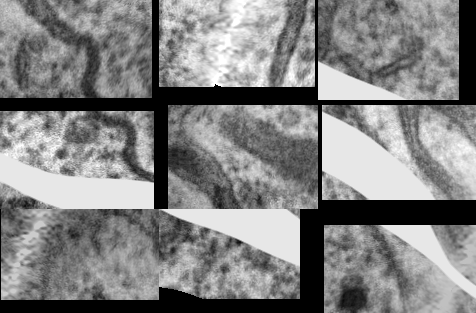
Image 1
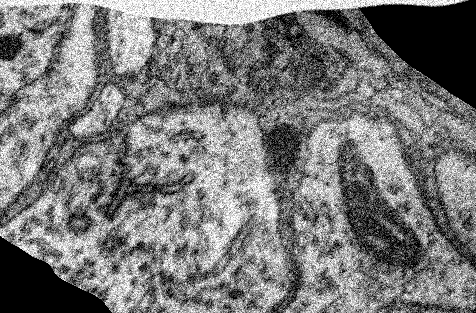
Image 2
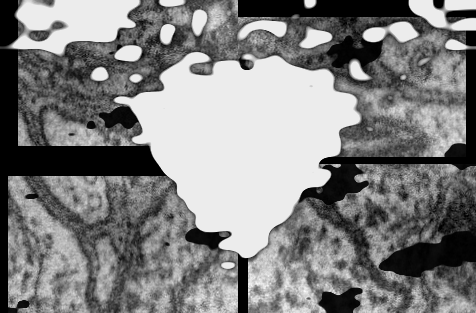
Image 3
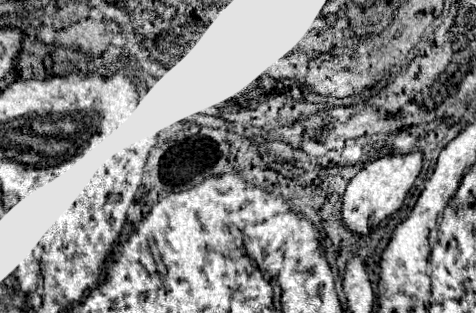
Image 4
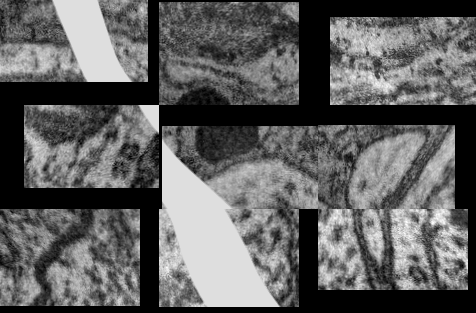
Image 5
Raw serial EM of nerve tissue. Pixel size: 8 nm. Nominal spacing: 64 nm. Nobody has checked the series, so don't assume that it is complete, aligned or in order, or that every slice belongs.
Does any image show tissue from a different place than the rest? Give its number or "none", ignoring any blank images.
none

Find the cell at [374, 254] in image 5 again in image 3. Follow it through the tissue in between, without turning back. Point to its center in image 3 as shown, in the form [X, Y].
[106, 281]

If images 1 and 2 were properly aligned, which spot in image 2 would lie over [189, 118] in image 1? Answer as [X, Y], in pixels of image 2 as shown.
[323, 116]

